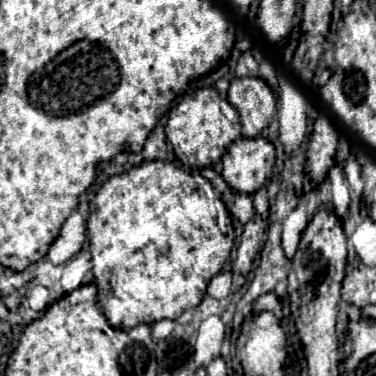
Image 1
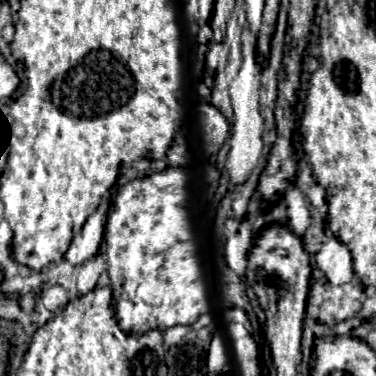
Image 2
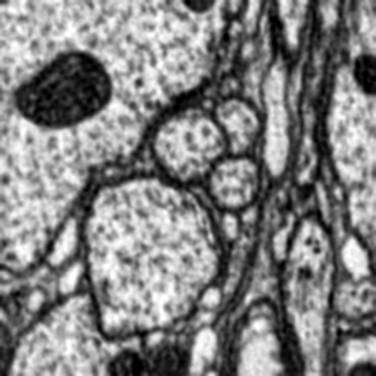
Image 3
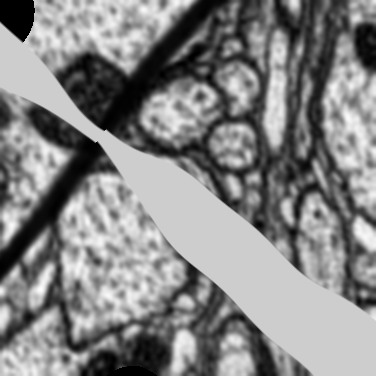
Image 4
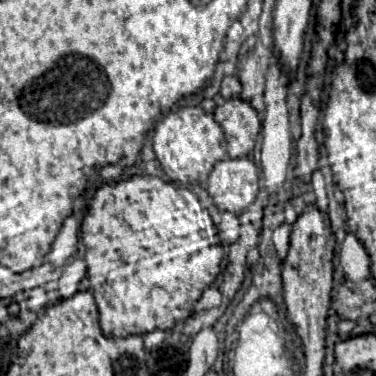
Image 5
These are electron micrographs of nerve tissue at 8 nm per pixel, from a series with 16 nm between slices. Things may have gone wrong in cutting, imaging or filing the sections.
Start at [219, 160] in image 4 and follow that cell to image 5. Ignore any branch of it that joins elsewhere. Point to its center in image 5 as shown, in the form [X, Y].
[234, 183]

